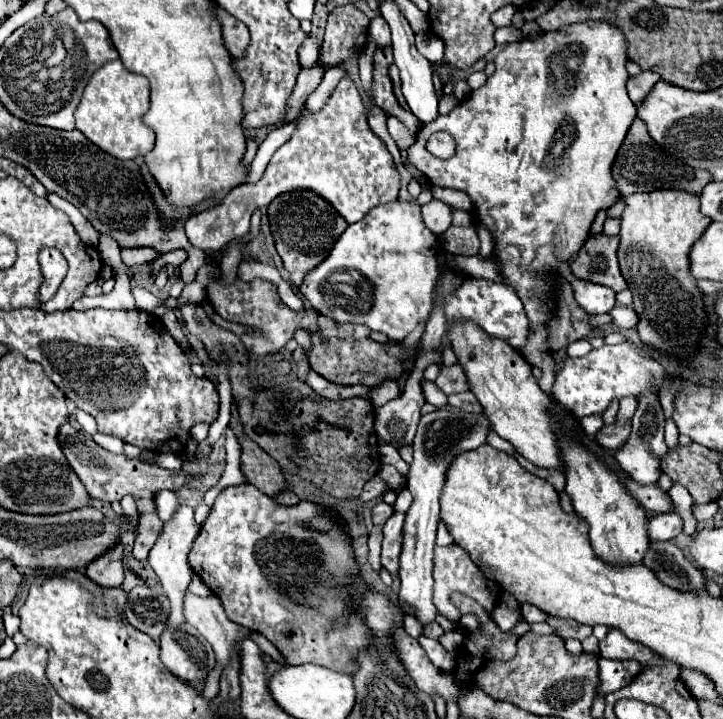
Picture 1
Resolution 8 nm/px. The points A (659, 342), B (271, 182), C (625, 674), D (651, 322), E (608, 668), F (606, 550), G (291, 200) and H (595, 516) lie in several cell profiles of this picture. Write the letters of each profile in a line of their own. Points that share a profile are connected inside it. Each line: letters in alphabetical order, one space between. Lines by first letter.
A D
B
C E
F H
G

